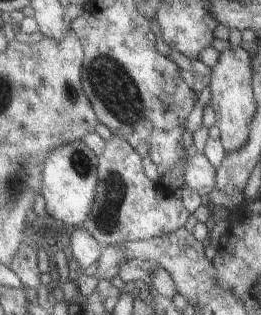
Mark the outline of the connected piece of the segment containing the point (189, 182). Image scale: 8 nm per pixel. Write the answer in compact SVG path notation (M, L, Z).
M196 153L186 158L181 188L189 188L200 196L209 195L216 188L216 169L206 156Z

